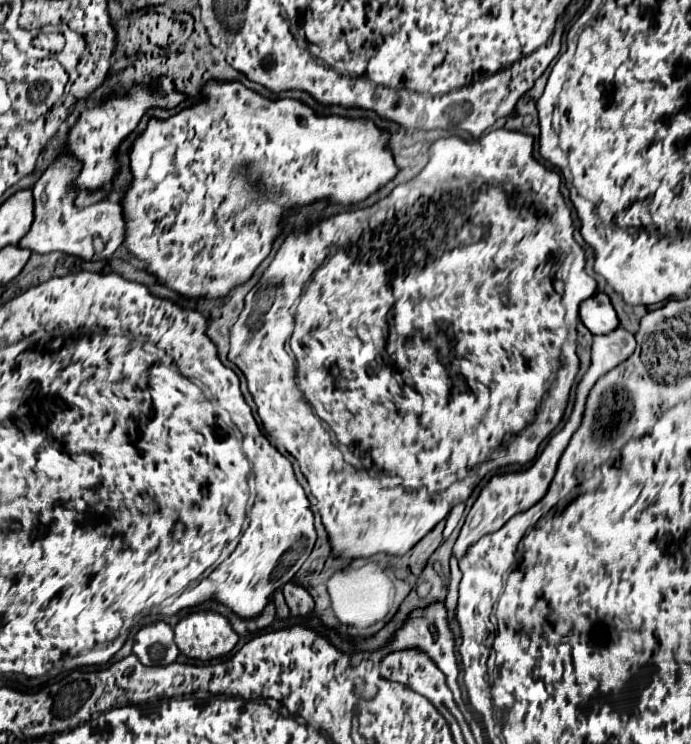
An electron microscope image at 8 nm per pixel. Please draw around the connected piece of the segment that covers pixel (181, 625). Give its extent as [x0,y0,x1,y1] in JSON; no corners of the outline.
[174,610,238,662]

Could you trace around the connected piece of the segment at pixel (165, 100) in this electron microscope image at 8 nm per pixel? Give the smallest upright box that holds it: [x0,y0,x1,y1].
[66,80,184,188]

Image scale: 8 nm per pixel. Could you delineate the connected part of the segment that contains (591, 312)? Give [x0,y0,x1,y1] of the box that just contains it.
[580,292,618,334]

